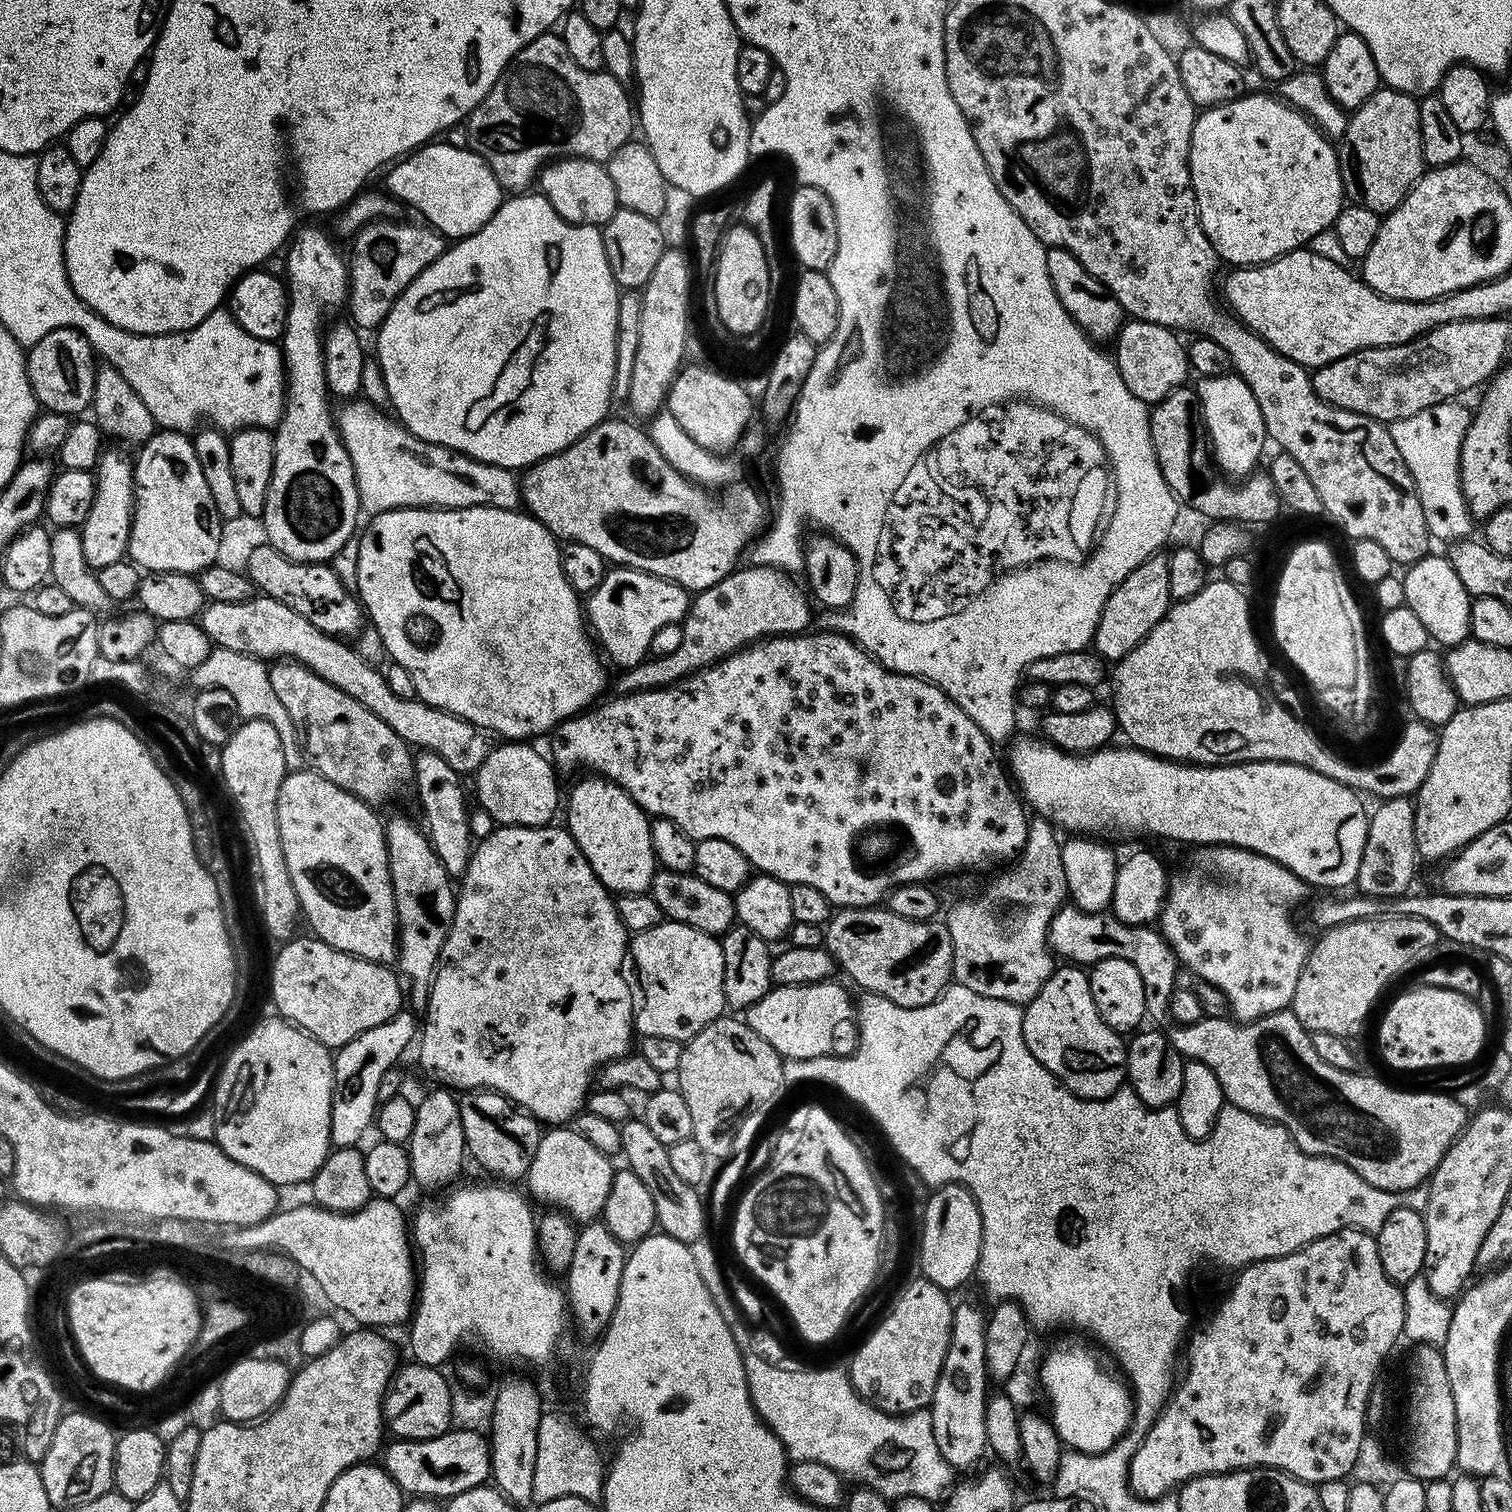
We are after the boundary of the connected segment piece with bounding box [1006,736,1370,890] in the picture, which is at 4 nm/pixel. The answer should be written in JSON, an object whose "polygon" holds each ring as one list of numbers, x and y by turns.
{"polygon":[[1020,736,1013,742,1012,749,1009,750,1008,760,1006,756,1006,764,1010,769,1011,779,1014,781,1019,795,1026,801,1027,807,1035,815,1045,816,1047,820,1052,821,1053,825,1059,826,1061,829,1063,829,1062,827,1069,828,1069,833,1104,834,1100,832,1129,832,1132,836,1161,836,1164,840,1181,840,1184,844,1196,844,1195,846,1232,844,1236,848,1245,848,1251,852,1257,852,1282,866,1286,866,1294,875,1302,878,1305,884,1313,889,1344,890,1347,889,1344,888,1347,884,1351,885,1355,881,1358,874,1358,866,1362,862,1362,850,1366,846,1370,812,1367,807,1364,809,1364,804,1360,801,1363,799,1345,784,1334,782,1314,770,1303,768,1297,764,1273,764,1271,762,1217,764,1215,766,1211,764,1185,764,1179,760,1164,760,1161,756,1152,756,1148,752,1143,752,1141,748,1131,746,1116,747,1109,746,1100,748,1096,752,1077,754,1055,748,1053,744,1048,743,1043,738,1035,740,1032,736]]}

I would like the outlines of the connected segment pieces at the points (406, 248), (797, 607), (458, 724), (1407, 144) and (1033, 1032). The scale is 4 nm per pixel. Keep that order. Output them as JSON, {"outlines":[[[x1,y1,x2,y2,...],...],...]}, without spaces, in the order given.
{"outlines":[[[381,218,374,220,371,224,364,225,359,232,351,237,352,260,350,256,347,261,348,299,346,309,348,308,349,314,352,315,348,316,357,329,379,329,381,322,386,318,386,314,390,314,396,299,406,290,406,286,410,286,410,282,414,282,414,278,418,278,418,274,422,274,422,270,426,270,426,266,433,264,444,253,446,240,435,228,424,222,403,224,402,221,396,219]],[[764,565,737,567,722,582,710,586,706,590,695,593,694,599,688,605,688,614,682,623,682,643,678,645,678,650,669,656,658,656,645,659,644,663,619,673,620,677,615,677,614,688,617,693,625,692,645,692,651,688,667,688,675,685,686,676,691,676,693,672,699,672,701,668,707,668,717,664,719,660,725,660,732,652,738,652,741,648,747,648,749,644,756,643,757,640,765,639,769,636,794,636,805,631,804,628,812,620,812,612,808,609,809,597,805,589,795,584,793,577,789,573,780,571,779,568,767,568]],[[256,594,242,602,208,602,198,616,198,623,215,647,238,650,238,654,254,656,265,662,287,658,305,664,314,670,314,674,326,678,326,682,338,686,338,690,350,694,350,698,362,702,366,710,378,714,378,718,382,718,382,722,386,722,386,726,390,726,390,730,413,749,438,754,450,770,474,774,488,756,490,743,485,729,455,716,453,712,430,706,425,700,398,698,398,694,386,686,383,671,379,667,376,669,373,661,361,657,351,643,328,636,318,630,314,622,306,622,298,610,290,610,290,606,282,606,282,602,274,598]],[[1381,86,1362,107,1349,115,1348,128,1342,141,1340,173,1344,179,1344,195,1351,203,1387,214,1408,196,1408,191,1424,175,1422,130,1418,122,1417,97,1397,88]],[[1080,966,1064,967,1068,968,1057,967,1051,978,1039,985,1036,996,1024,1008,1024,1041,1030,1054,1038,1058,1041,1066,1054,1073,1075,1096,1083,1096,1085,1100,1105,1100,1125,1083,1128,1050,1121,1033,1106,1026,1106,1022,1098,1014,1098,1006,1094,1006,1094,998,1090,994,1088,972]]]}

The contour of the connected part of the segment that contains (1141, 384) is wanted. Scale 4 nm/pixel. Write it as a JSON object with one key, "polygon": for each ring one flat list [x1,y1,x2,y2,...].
{"polygon":[[1129,319,1121,327,1120,331,1116,333,1114,337,1114,345,1116,344,1116,352,1114,351,1116,369,1122,374,1122,382,1126,382,1126,386,1130,389,1130,394,1134,394,1134,398,1138,398,1144,404,1154,406,1187,381,1184,379,1190,376,1188,353,1185,341,1182,342,1179,338,1181,339,1171,328,1158,326,1154,322,1134,319]]}

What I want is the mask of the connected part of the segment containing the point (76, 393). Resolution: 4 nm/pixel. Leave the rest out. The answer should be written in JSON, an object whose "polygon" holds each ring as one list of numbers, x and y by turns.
{"polygon":[[77,328,50,330,50,334,26,352,28,384,36,396,37,405,50,412,60,412,64,418,89,411,97,367,98,357,92,350,92,343]]}

